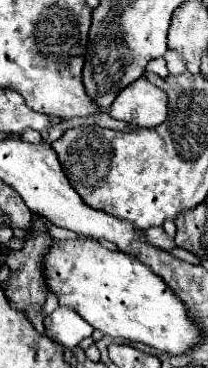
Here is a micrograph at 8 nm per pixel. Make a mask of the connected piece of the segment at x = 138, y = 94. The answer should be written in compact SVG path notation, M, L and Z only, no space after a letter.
M145 78L135 80L129 88L119 92L109 114L111 118L133 126L155 128L167 118L167 94Z

